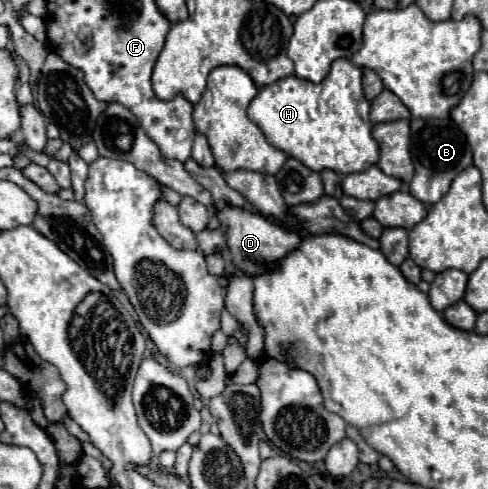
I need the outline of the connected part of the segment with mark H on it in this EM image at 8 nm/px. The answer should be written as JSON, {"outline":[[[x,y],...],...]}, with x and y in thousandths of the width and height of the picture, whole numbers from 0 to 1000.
{"outline":[[[699,119],[678,131],[678,147],[654,172],[584,155],[539,176],[514,204],[506,237],[535,262],[551,294],[609,323],[629,344],[645,352],[674,344],[707,360],[744,352],[777,327],[777,294],[760,278],[756,217],[740,184],[740,139]]]}

